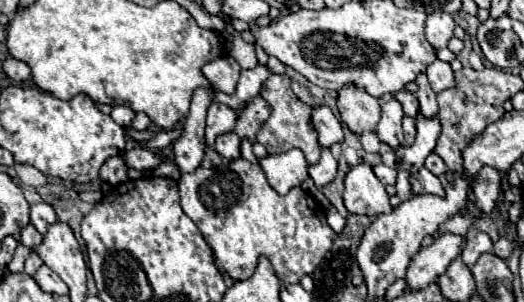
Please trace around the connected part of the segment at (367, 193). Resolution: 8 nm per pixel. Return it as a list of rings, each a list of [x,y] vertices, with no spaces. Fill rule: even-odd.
[[[357,164],[345,176],[345,208],[351,214],[379,216],[391,212],[389,194],[379,178],[373,174],[371,166]]]

